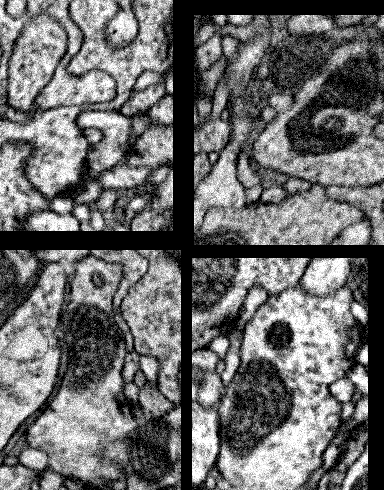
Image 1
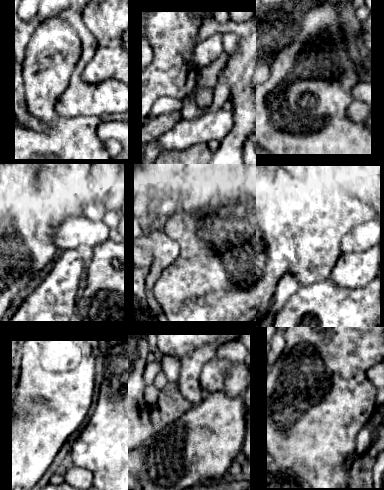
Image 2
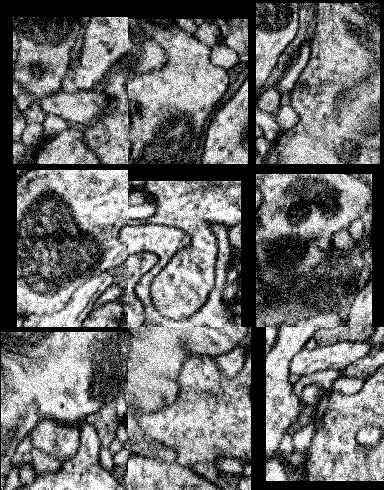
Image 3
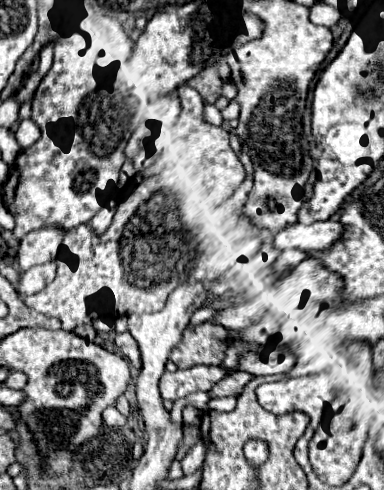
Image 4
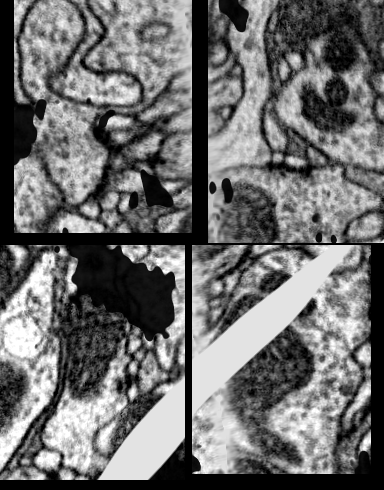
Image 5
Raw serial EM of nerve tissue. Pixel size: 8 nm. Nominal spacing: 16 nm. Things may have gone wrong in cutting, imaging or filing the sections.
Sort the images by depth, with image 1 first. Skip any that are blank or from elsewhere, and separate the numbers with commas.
1, 2, 4, 3, 5

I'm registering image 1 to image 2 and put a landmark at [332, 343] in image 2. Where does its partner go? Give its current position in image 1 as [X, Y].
[289, 360]

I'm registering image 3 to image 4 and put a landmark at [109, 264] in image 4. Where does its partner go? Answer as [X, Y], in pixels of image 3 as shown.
[241, 407]

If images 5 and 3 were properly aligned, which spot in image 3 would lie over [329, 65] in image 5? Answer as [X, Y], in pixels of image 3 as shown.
[301, 237]

